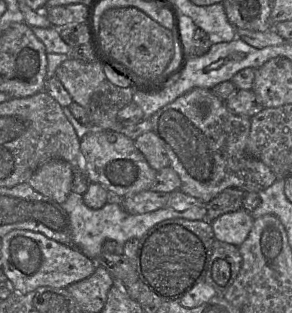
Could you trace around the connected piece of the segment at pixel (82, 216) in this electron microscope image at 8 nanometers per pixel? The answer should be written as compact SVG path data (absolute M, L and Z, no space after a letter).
M70 192L67 199L61 204L66 213L68 214L73 243L88 258L96 260L96 258L102 252L102 245L105 240L114 240L117 243L124 246L124 244L129 239L142 238L153 226L164 220L174 219L174 218L184 218L189 220L207 220L207 214L205 208L192 207L184 211L176 211L173 208L165 207L143 214L129 214L123 210L123 208L120 205L120 201L121 200L119 200L116 203L111 203L109 202L109 196L108 196L108 202L103 207L101 207L100 209L91 209L84 203L82 195Z

